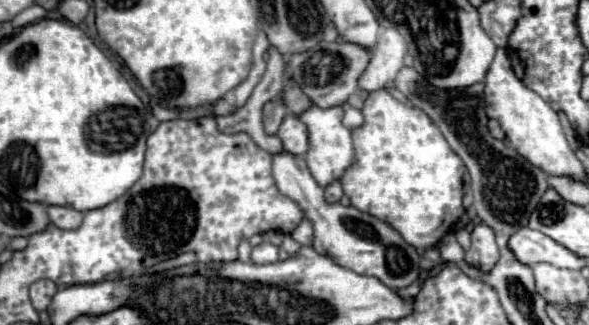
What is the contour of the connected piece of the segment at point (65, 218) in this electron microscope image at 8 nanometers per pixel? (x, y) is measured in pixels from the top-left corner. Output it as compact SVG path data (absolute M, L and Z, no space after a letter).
M49 205L47 215L53 225L59 229L77 229L83 221L83 213L79 213L73 207L59 207L59 205Z

